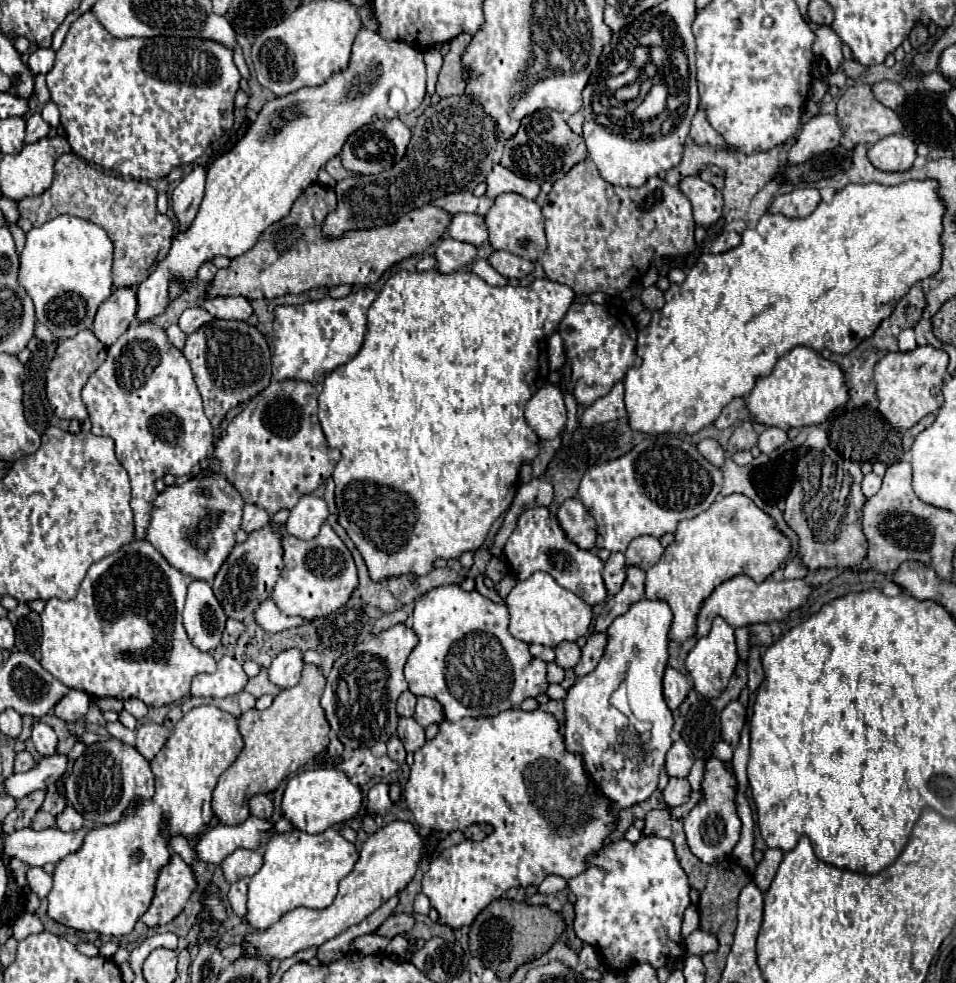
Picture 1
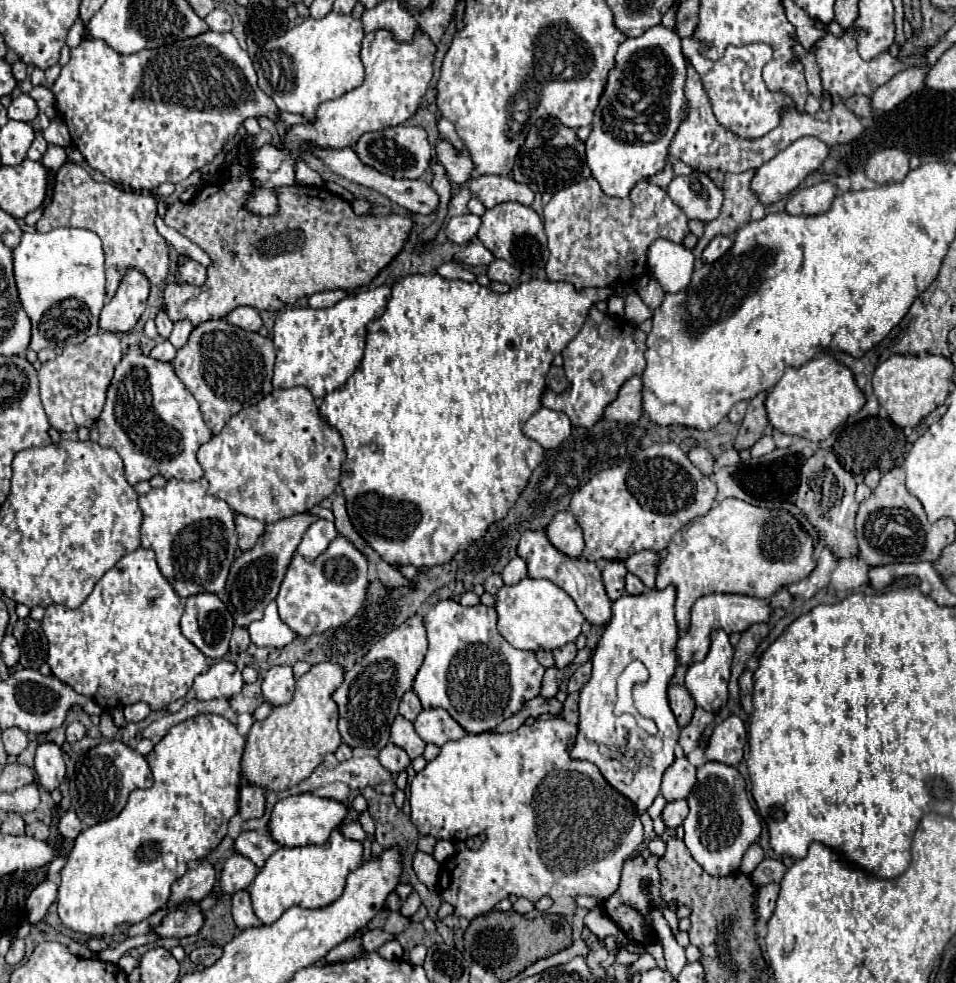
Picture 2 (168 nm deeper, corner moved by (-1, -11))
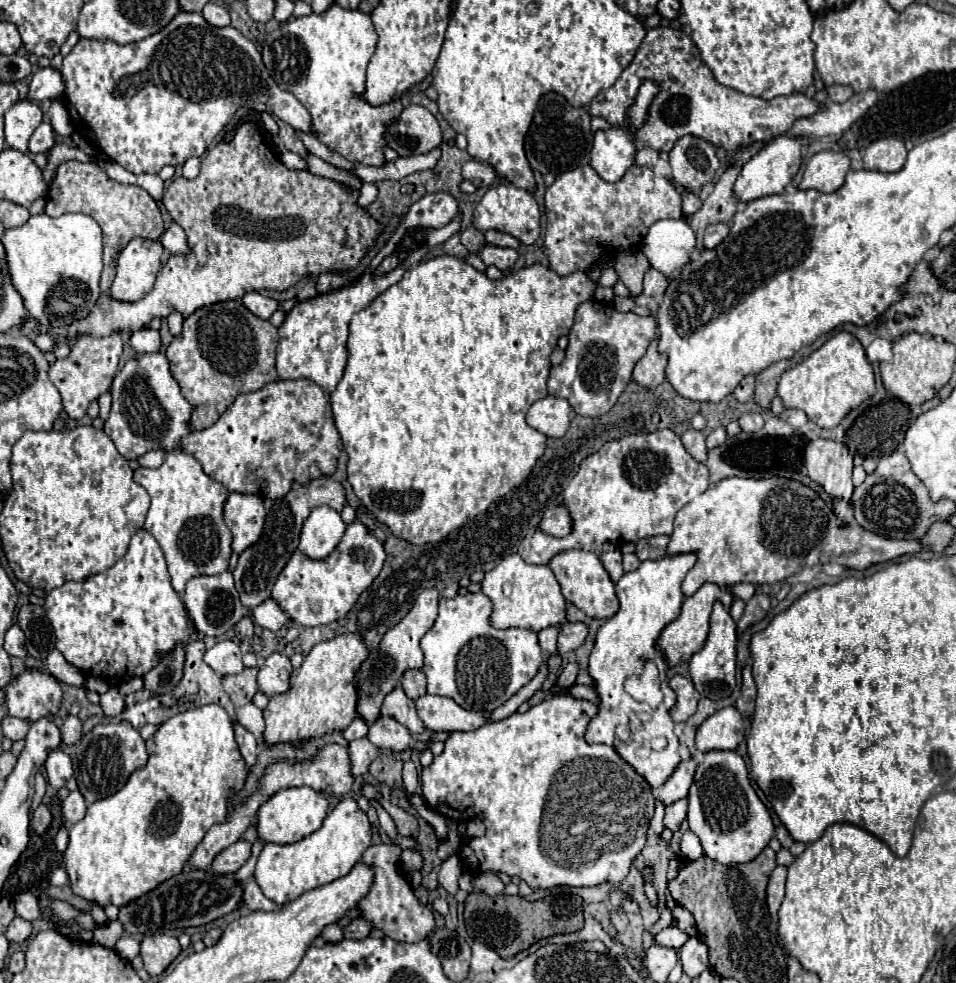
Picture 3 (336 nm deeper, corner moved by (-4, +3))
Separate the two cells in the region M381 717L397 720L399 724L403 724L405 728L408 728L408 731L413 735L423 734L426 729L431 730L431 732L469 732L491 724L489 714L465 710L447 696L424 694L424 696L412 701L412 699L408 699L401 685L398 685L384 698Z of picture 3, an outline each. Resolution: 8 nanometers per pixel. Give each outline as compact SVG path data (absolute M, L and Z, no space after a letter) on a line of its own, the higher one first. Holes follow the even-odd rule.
M401 685L392 690L386 698L381 708L381 717L393 718L413 735L423 734L426 725L420 720L415 708L415 701L408 699Z
M424 694L415 700L415 708L431 732L469 732L491 724L489 714L465 710L447 696Z

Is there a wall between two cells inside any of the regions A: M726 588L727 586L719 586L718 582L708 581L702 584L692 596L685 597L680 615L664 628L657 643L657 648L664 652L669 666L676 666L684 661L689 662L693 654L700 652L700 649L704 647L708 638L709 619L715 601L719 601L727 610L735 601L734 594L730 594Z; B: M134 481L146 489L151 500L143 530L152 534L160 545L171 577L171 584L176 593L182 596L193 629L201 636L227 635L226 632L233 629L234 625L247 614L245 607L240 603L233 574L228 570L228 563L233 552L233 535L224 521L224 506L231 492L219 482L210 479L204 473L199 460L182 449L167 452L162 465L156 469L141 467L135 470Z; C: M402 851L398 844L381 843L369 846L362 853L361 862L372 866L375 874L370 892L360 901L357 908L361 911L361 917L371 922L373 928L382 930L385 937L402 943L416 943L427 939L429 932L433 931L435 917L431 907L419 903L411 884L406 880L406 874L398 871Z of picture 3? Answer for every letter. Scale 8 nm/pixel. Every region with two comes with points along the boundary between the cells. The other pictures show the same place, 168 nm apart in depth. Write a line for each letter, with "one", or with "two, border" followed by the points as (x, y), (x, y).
A: one
B: two, border (227, 569), (216, 575), (196, 575), (185, 585), (182, 595)
C: one

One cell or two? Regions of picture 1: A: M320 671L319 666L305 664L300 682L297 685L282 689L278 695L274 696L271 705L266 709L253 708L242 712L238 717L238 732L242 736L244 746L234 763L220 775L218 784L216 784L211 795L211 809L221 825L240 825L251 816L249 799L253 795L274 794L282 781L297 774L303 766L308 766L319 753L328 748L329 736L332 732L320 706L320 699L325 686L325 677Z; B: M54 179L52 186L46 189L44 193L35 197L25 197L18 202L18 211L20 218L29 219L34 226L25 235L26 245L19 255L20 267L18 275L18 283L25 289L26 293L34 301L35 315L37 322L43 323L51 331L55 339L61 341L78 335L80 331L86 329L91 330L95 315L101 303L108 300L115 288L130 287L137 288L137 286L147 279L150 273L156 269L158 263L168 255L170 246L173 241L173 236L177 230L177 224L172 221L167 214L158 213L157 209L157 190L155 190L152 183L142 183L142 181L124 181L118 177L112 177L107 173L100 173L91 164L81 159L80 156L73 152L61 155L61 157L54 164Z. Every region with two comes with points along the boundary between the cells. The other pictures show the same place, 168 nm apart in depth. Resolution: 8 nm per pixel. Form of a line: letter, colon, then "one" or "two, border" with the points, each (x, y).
A: one
B: two, border (34, 227), (60, 214), (79, 216), (99, 224), (113, 245), (112, 282), (115, 287)

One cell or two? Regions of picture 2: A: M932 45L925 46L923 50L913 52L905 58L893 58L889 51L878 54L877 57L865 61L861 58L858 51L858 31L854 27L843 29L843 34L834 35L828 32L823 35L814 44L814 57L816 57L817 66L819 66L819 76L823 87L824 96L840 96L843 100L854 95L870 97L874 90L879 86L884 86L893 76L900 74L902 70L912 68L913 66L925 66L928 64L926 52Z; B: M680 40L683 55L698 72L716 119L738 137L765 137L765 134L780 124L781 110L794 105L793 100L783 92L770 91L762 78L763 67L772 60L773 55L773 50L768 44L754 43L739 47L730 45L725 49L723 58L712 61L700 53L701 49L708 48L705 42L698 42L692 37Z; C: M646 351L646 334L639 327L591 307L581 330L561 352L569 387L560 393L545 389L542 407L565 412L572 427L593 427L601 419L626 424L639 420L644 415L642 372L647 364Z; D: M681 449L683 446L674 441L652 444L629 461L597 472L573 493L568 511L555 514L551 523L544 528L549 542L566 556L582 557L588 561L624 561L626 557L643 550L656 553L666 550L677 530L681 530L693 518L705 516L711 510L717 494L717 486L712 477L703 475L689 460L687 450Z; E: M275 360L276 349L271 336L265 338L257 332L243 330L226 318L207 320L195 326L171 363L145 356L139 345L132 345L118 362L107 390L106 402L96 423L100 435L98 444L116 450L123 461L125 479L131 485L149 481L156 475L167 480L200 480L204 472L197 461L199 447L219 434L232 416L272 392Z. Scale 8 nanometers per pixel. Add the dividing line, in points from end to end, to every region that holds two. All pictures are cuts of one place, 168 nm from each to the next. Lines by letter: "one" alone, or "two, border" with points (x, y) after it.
A: one
B: one
C: two, border (641, 375), (633, 375), (618, 390), (616, 398), (604, 410), (603, 418)
D: two, border (568, 510), (582, 532), (584, 548), (580, 553), (581, 556)
E: two, border (171, 363), (174, 373), (198, 404), (204, 423), (214, 434)

